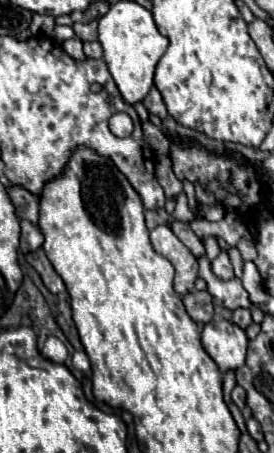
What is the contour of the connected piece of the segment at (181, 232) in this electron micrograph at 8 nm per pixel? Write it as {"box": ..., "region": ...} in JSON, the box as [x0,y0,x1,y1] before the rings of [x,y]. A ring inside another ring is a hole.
{"box":[169,220,205,258],"region":[[[173,220],[171,224],[169,224],[169,228],[173,230],[173,234],[199,258],[199,256],[205,256],[205,248],[203,248],[203,244],[201,244],[201,240],[193,234],[193,230],[189,228],[189,224],[187,222],[179,222],[179,220]]]}

